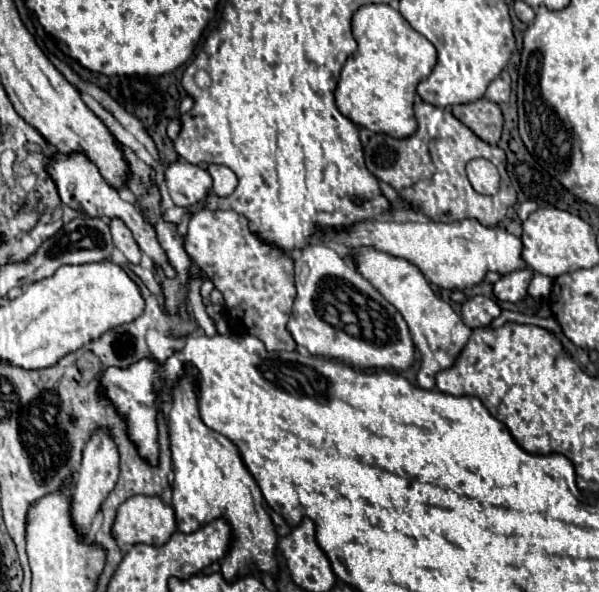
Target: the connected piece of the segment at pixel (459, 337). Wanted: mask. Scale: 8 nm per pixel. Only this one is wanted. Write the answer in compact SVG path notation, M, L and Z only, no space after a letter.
M352 248L348 252L348 262L360 272L406 320L412 340L422 354L422 368L418 372L418 386L424 390L434 388L434 376L436 372L448 368L452 360L460 354L464 344L468 342L472 328L468 328L460 316L450 308L448 302L438 298L418 266L404 258L396 258L390 254L382 254L380 250L374 248Z

